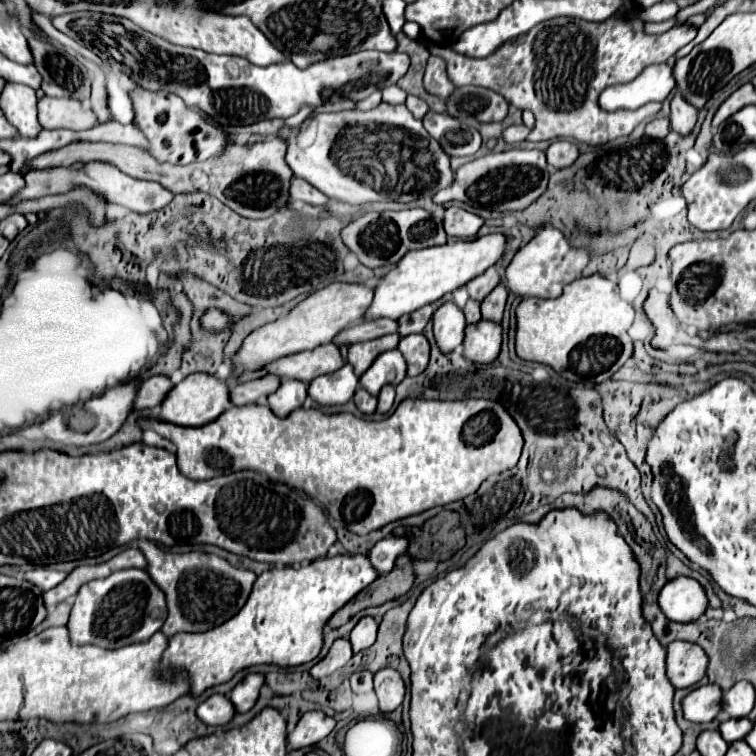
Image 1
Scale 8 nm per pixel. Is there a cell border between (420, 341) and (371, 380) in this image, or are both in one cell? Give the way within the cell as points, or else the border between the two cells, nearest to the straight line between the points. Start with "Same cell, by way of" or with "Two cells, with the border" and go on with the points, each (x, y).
Two cells, with the border (398, 348), (405, 355), (404, 359), (406, 359), (407, 363), (407, 375)

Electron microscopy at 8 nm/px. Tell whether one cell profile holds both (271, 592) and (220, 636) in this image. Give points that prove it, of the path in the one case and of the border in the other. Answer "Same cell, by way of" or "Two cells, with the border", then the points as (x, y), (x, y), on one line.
Same cell, by way of (257, 596), (253, 603)

